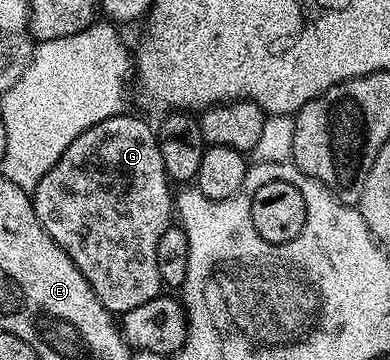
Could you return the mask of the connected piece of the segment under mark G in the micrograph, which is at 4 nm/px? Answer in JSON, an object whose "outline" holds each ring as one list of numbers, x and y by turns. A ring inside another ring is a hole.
{"outline":[[123,113,108,117,104,121,92,125,84,133,80,133,80,137,76,137,76,141,72,141,72,145,68,145,68,149,64,149,60,161,56,161,56,165,52,165,52,169,48,169,48,173,44,173,44,177,40,177,40,185,36,185,36,189,32,193,34,212,40,225,44,225,44,229,52,237,52,241,56,241,56,245,60,245,60,249,64,249,64,253,68,253,68,257,72,257,76,269,80,269,80,273,84,273,84,277,88,281,88,285,92,285,96,297,100,297,100,301,112,313,131,311,136,309,136,305,144,305,144,301,152,301,156,296,163,294,164,284,160,277,160,269,156,265,156,245,160,241,160,237,164,237,164,233,172,226,172,216,176,211,176,199,172,191,170,195,170,186,172,186,172,180,164,169,164,157,160,157,157,130,153,126,149,127,144,120,137,119,136,116,129,115,129,113]]}

